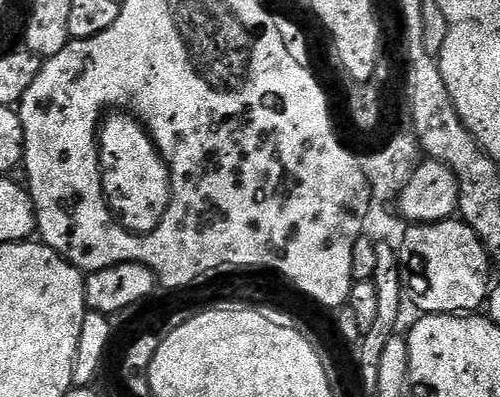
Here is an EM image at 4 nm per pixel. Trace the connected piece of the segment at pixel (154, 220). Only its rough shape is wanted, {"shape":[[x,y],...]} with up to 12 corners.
{"shape":[[129,113],[100,126],[102,192],[133,234],[155,230],[170,170]]}

